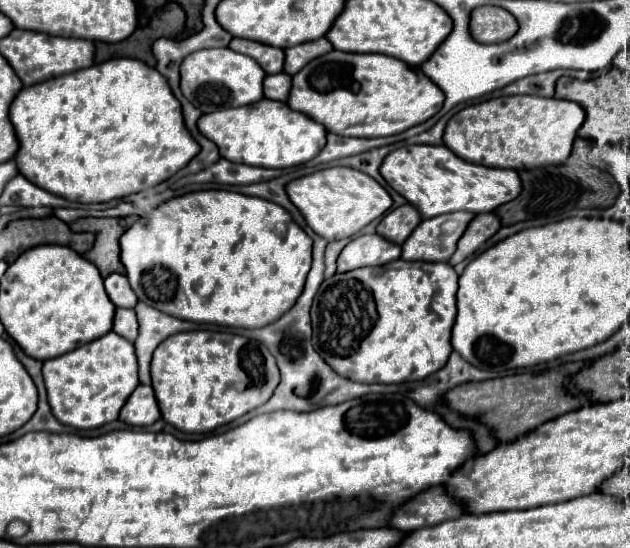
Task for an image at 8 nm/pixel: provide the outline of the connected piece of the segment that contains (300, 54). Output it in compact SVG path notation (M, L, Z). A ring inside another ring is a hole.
M321 37L317 41L307 41L307 43L301 43L301 45L295 45L295 47L285 49L283 73L295 75L305 63L309 63L309 59L315 59L317 55L325 55L331 49L333 47L331 47L331 43L325 37Z

